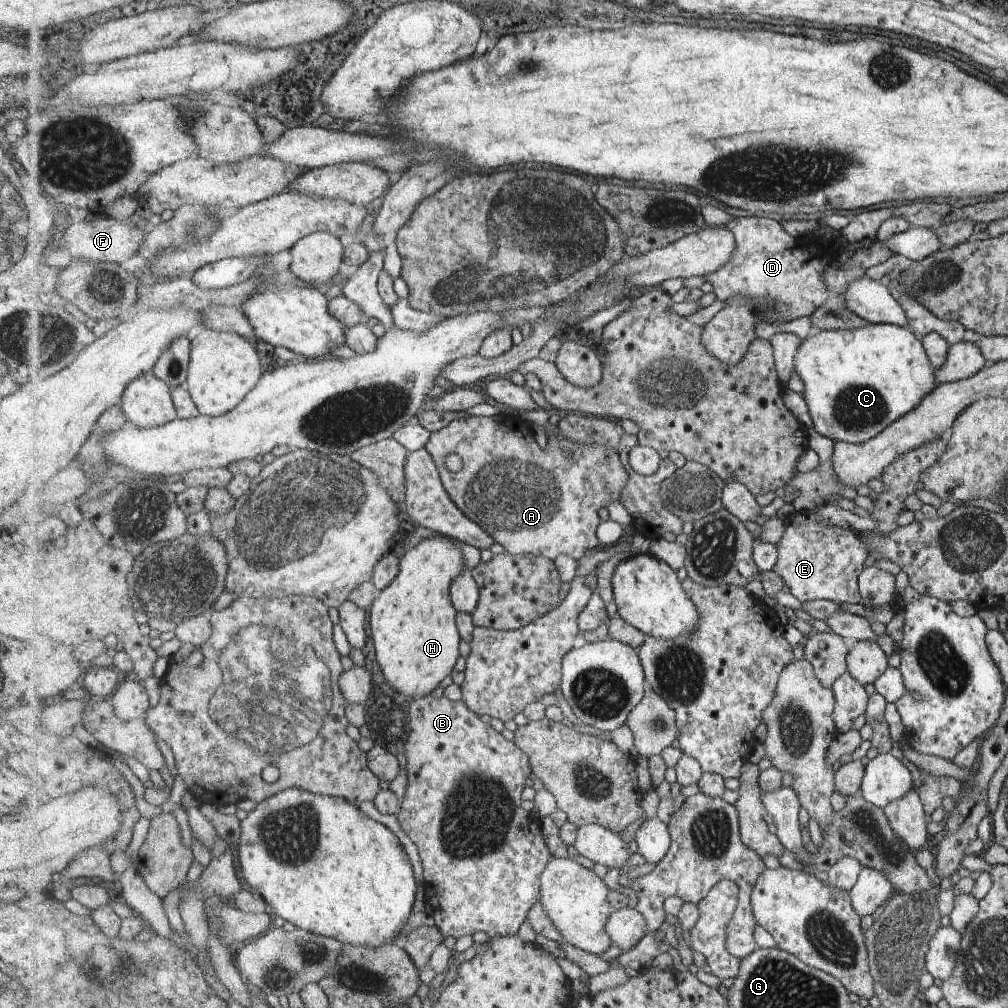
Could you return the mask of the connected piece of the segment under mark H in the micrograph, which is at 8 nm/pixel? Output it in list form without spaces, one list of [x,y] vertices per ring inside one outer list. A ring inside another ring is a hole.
[[[444,535],[427,538],[401,558],[398,578],[385,590],[377,593],[370,609],[370,627],[376,648],[376,660],[388,684],[397,692],[414,698],[429,696],[443,678],[450,676],[459,660],[461,634],[458,630],[458,611],[453,605],[452,583],[465,573],[465,558],[461,548]]]

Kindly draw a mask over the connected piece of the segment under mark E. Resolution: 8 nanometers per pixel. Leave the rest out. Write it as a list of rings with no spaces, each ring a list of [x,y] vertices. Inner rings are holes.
[[[799,511],[785,521],[783,538],[775,544],[779,560],[777,572],[790,593],[800,602],[830,600],[837,604],[860,604],[860,577],[866,568],[869,548],[858,533],[822,522],[813,511]]]

